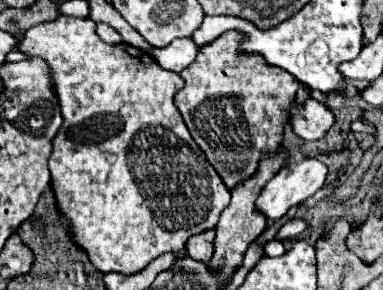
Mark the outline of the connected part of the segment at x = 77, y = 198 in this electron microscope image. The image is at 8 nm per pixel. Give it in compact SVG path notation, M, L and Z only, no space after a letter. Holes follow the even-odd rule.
M62 16L54 22L44 22L42 26L34 26L34 30L26 32L26 38L20 42L18 50L26 56L40 56L46 60L48 68L50 68L50 80L52 80L52 90L58 98L60 104L60 112L64 118L62 128L58 130L58 134L54 136L54 148L50 154L50 176L52 176L52 190L58 202L58 212L66 218L66 222L70 224L70 238L82 248L86 250L90 262L102 270L102 272L120 272L120 274L136 274L138 270L142 270L144 266L148 266L154 258L158 258L164 252L174 252L174 254L182 254L184 246L188 242L190 236L200 234L204 230L212 230L218 224L218 218L222 214L222 210L228 206L230 202L230 190L226 190L226 186L222 186L222 180L218 178L216 170L210 166L210 162L206 160L206 156L202 154L202 150L198 148L198 144L192 140L180 112L174 108L174 94L176 90L182 88L182 80L176 72L166 72L162 70L144 50L138 50L130 44L118 44L118 46L110 46L106 42L102 42L96 34L96 24L90 18L74 18L74 16ZM148 184L176 184L178 190L174 190L172 194L164 192L154 192L150 190L152 186Z

